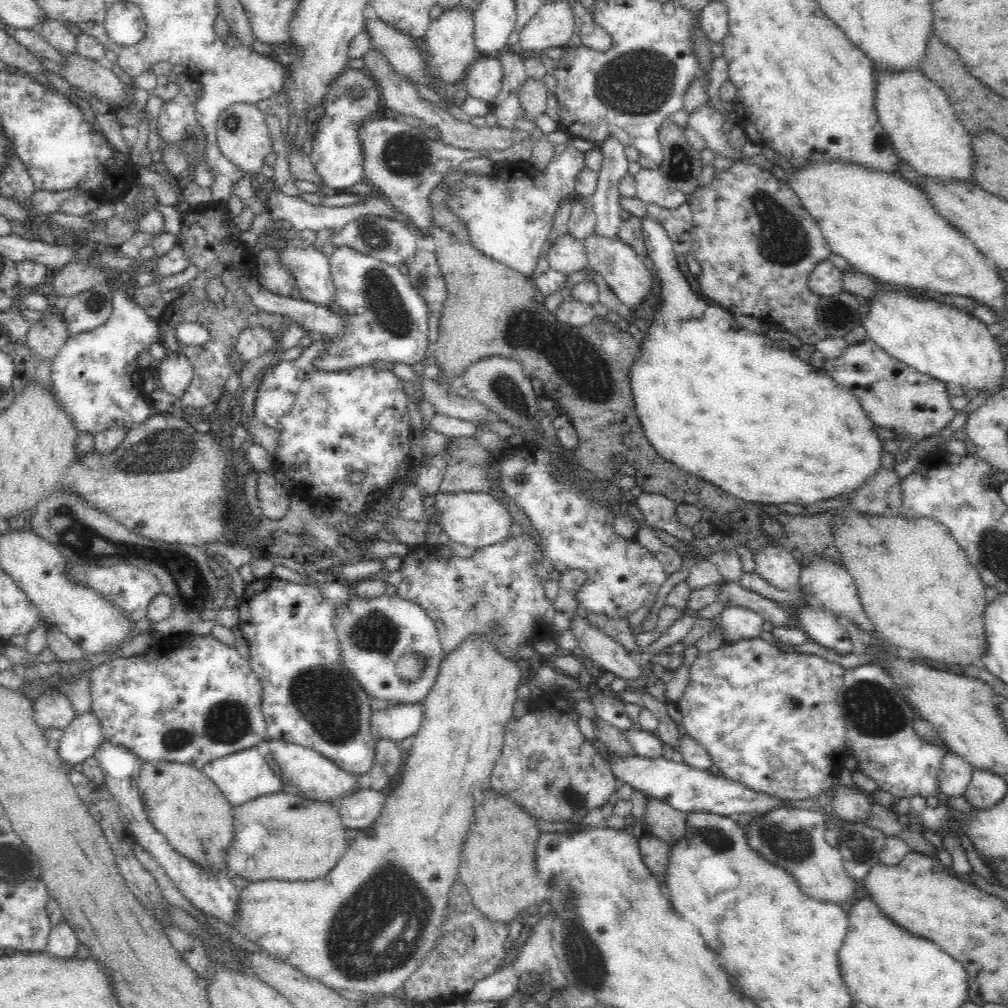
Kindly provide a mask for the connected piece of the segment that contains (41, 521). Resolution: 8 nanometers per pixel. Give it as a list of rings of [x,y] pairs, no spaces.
[[[69,488],[58,489],[41,500],[30,514],[29,524],[32,532],[54,545],[72,563],[106,566],[126,563],[152,573],[159,584],[159,592],[170,597],[172,605],[170,616],[151,624],[152,632],[161,632],[163,637],[185,632],[192,623],[201,620],[202,612],[214,608],[214,599],[219,591],[218,578],[210,569],[208,554],[202,546],[168,544],[130,532]]]

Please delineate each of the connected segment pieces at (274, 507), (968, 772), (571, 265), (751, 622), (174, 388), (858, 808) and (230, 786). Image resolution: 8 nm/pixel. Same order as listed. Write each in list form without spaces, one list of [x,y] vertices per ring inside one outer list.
[[[270,472],[258,473],[257,500],[262,514],[270,520],[280,520],[288,512],[289,493]]]
[[[946,752],[937,770],[939,792],[951,797],[965,797],[972,782],[973,768],[968,761],[954,753]]]
[[[569,232],[559,236],[547,252],[550,269],[564,273],[566,276],[589,266],[583,240],[574,238]]]
[[[727,606],[719,617],[724,643],[759,637],[765,621],[757,612],[742,606]]]
[[[174,353],[159,361],[161,389],[181,398],[193,380],[193,366],[183,353]]]
[[[838,784],[834,792],[834,814],[848,823],[867,823],[869,813],[872,811],[872,801],[868,794],[863,794],[856,787],[846,788]]]
[[[254,745],[210,761],[201,768],[201,771],[204,775],[210,777],[217,788],[224,794],[226,801],[234,808],[250,800],[260,798],[260,796],[282,792],[285,781],[273,773],[268,761],[269,756],[262,746]]]

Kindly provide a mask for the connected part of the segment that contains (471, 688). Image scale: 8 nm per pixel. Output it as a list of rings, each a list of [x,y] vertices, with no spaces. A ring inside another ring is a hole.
[[[470,637],[462,641],[458,648],[455,648],[448,656],[445,656],[445,659],[442,659],[434,686],[422,702],[423,719],[420,728],[414,734],[411,749],[405,751],[398,776],[392,780],[386,791],[385,804],[379,818],[368,828],[358,829],[356,836],[352,836],[348,840],[345,856],[342,856],[338,866],[320,880],[312,880],[312,882],[265,880],[249,883],[238,892],[237,916],[230,925],[240,932],[246,940],[258,945],[261,948],[259,952],[266,953],[268,957],[282,961],[282,963],[292,965],[294,969],[298,969],[306,977],[320,981],[333,991],[341,993],[347,990],[390,997],[395,994],[396,989],[402,989],[407,978],[418,970],[420,963],[437,945],[437,940],[440,938],[440,932],[442,932],[440,926],[442,926],[442,922],[448,914],[446,906],[448,898],[450,898],[452,884],[458,876],[456,868],[460,868],[460,852],[462,852],[466,836],[468,836],[468,832],[470,832],[470,828],[474,826],[474,820],[476,820],[474,806],[488,788],[494,765],[501,755],[506,727],[513,718],[512,709],[518,699],[516,687],[520,682],[520,676],[518,660],[500,655],[484,637],[481,639],[480,637]]]

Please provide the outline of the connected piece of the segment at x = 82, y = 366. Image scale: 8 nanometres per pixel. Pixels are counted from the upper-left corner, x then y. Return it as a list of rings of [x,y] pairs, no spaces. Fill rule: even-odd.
[[[116,277],[109,278],[111,296],[113,298],[113,312],[106,320],[93,331],[82,332],[78,335],[70,335],[64,348],[53,358],[51,366],[51,378],[53,390],[64,413],[70,417],[70,421],[76,427],[76,433],[102,434],[102,431],[122,427],[126,435],[128,431],[141,425],[150,417],[152,404],[145,390],[141,386],[143,371],[138,366],[137,358],[141,352],[147,350],[152,344],[159,342],[159,323],[146,315],[140,305],[134,304],[132,298],[119,290],[120,281]]]

